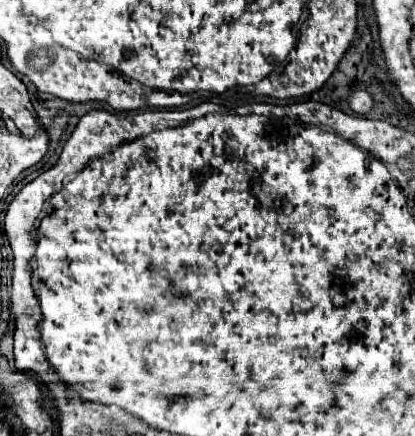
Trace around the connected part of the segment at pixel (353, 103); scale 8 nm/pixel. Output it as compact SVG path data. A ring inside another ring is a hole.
M354 91L350 95L350 107L356 113L368 113L374 107L374 97L368 91Z

